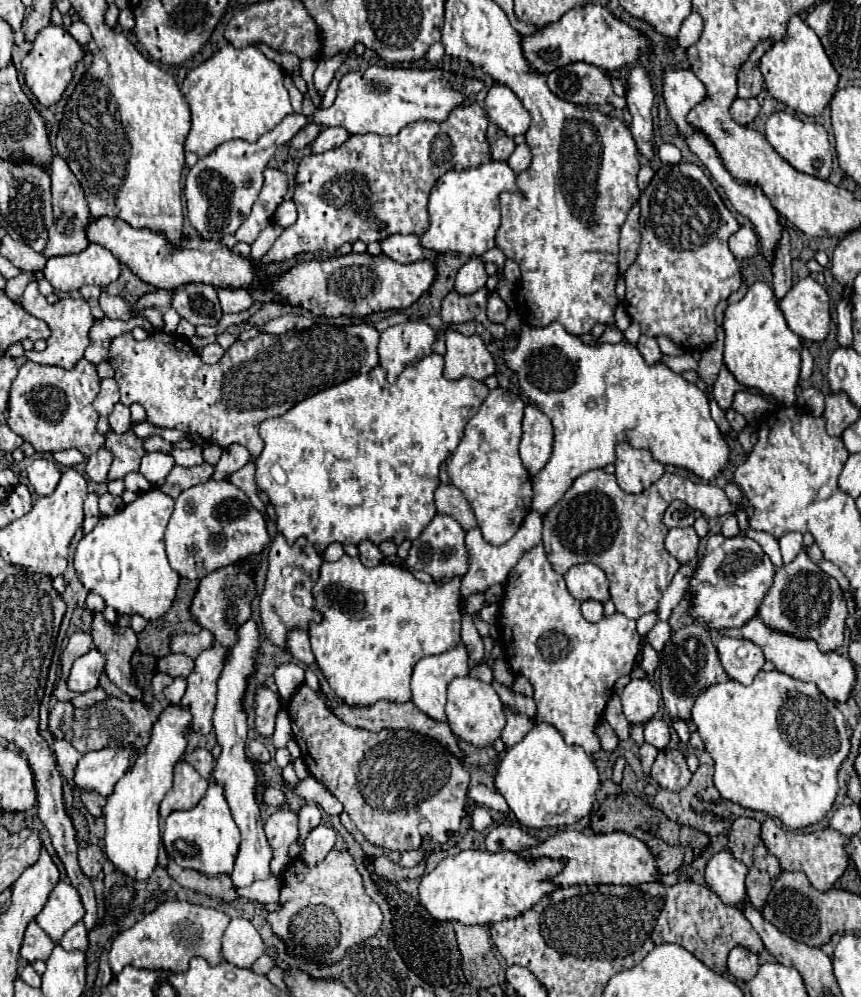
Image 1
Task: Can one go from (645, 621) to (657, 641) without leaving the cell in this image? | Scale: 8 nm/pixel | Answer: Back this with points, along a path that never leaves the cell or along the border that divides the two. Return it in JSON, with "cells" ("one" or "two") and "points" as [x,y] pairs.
{"cells":"two","points":[[646,644],[646,635],[653,629],[653,626],[655,626],[655,624],[658,621]]}

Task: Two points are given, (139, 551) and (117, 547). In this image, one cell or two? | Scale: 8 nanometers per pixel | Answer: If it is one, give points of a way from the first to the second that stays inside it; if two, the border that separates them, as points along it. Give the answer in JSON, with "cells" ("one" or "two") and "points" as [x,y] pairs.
{"cells":"one","points":[[128,548]]}

